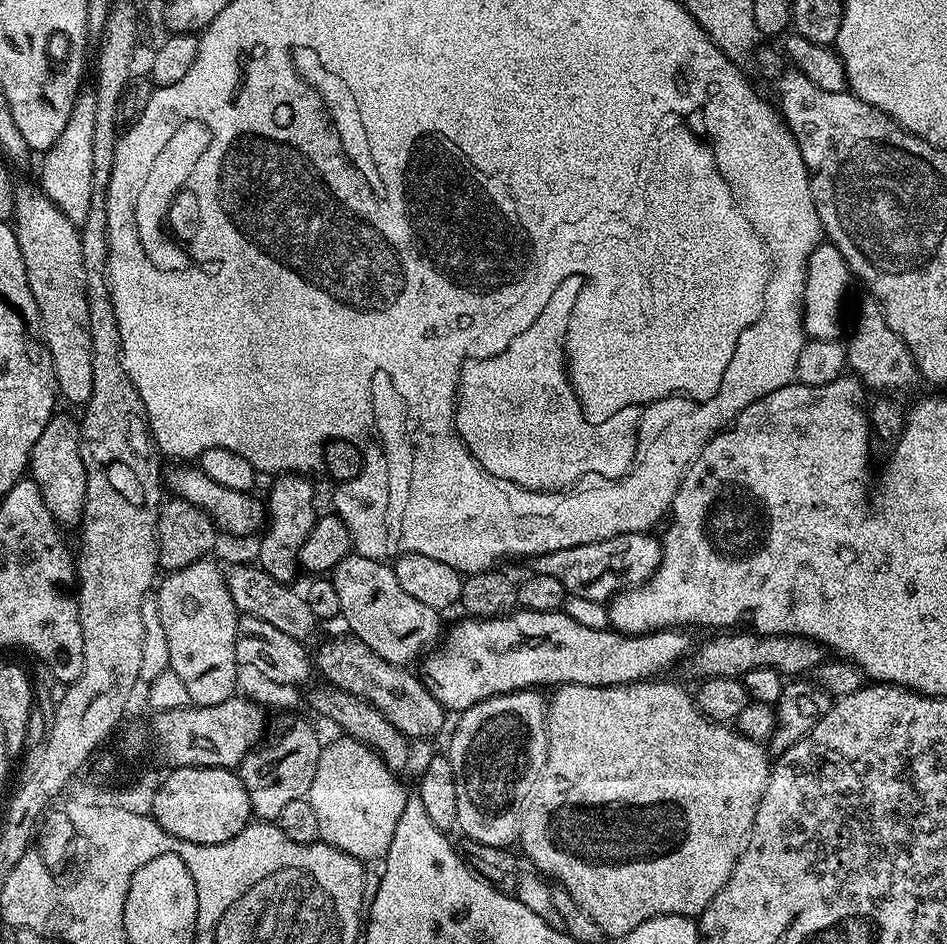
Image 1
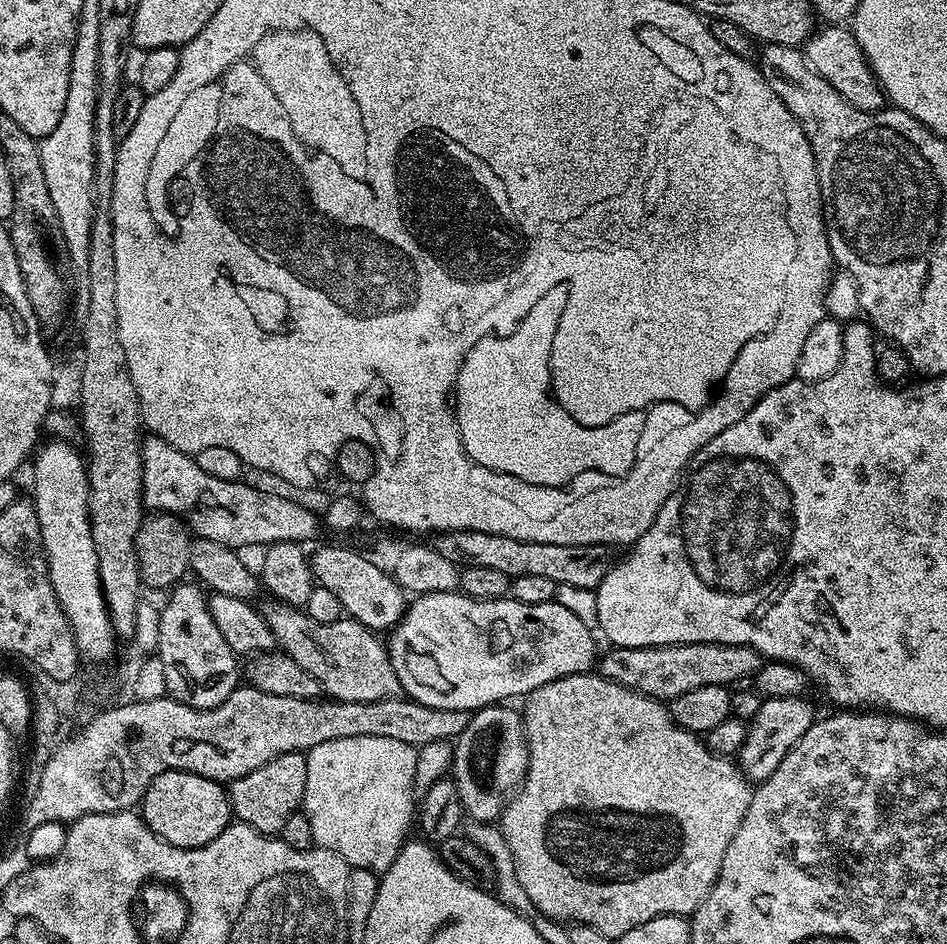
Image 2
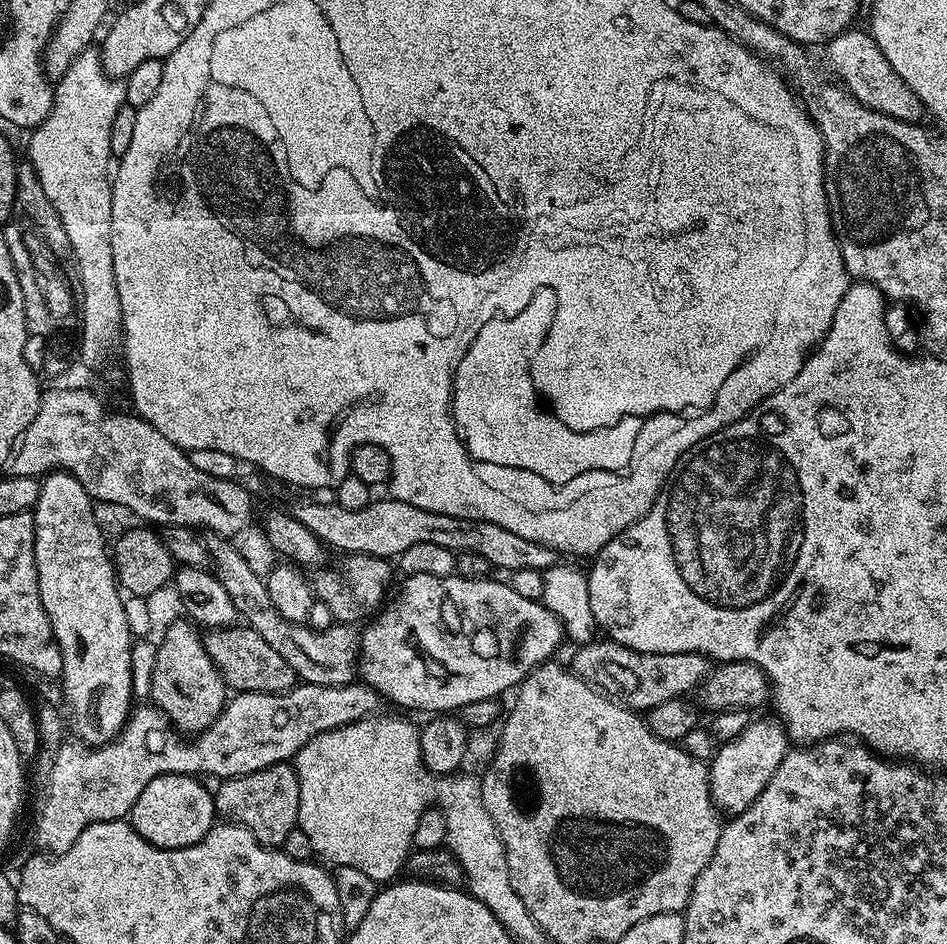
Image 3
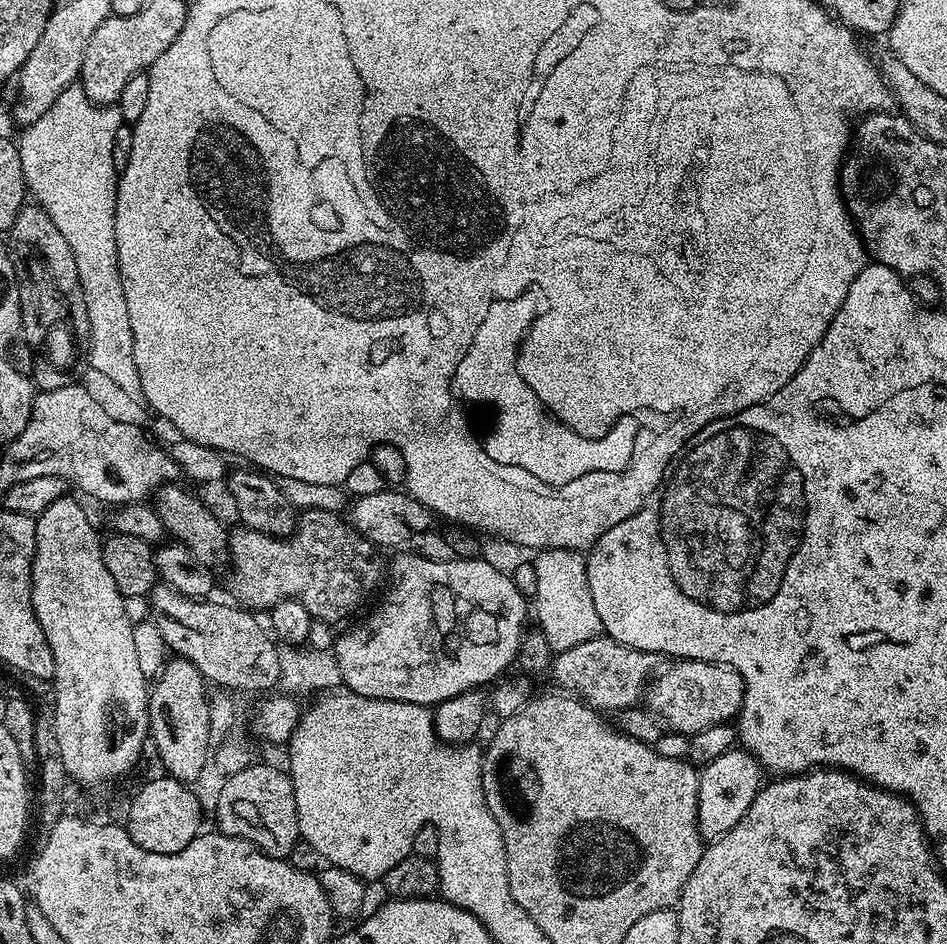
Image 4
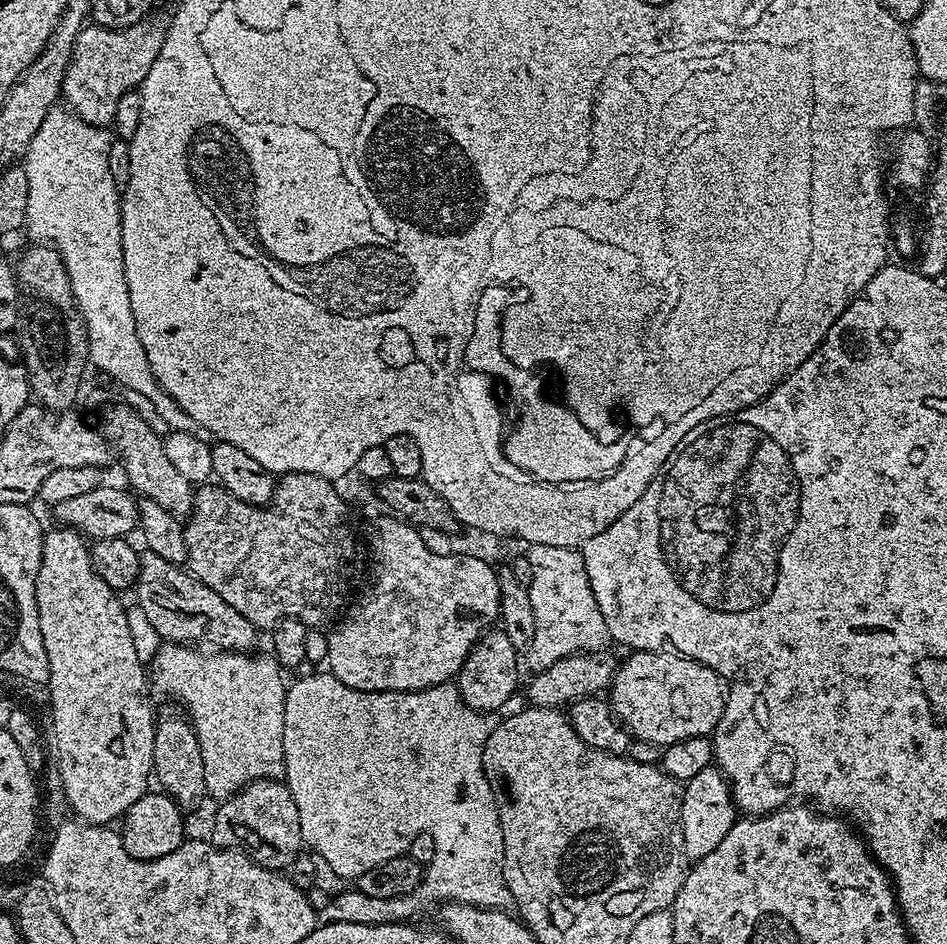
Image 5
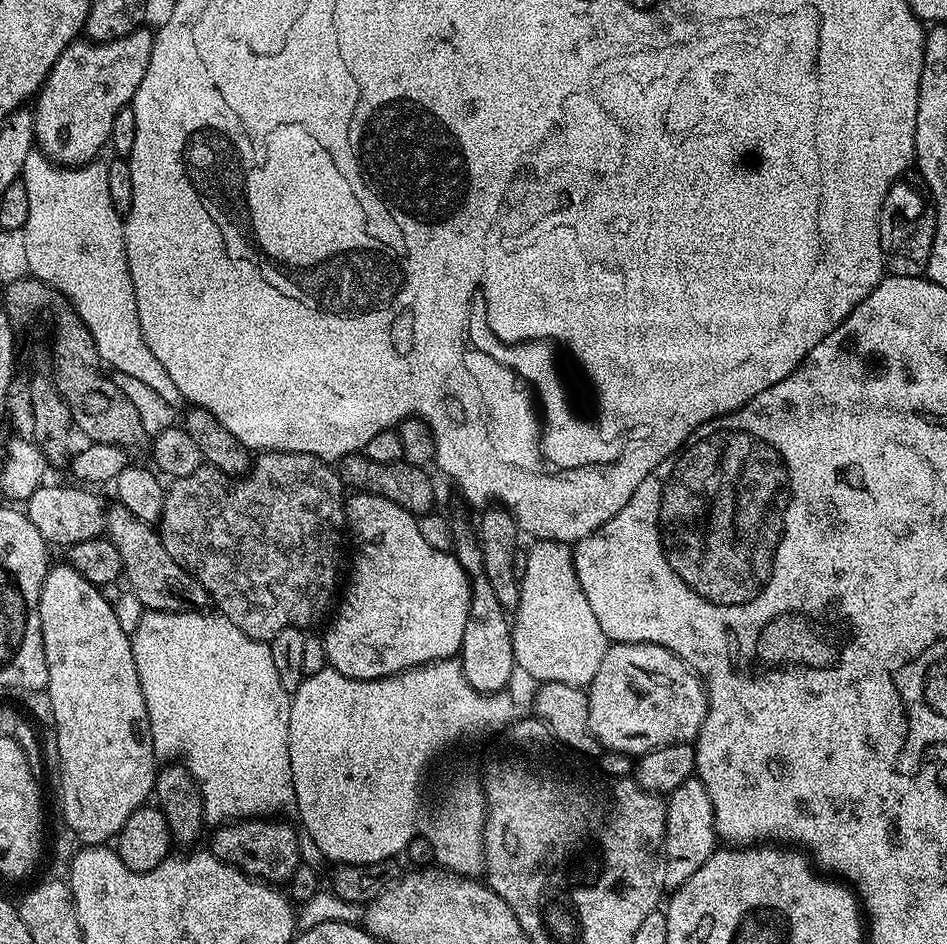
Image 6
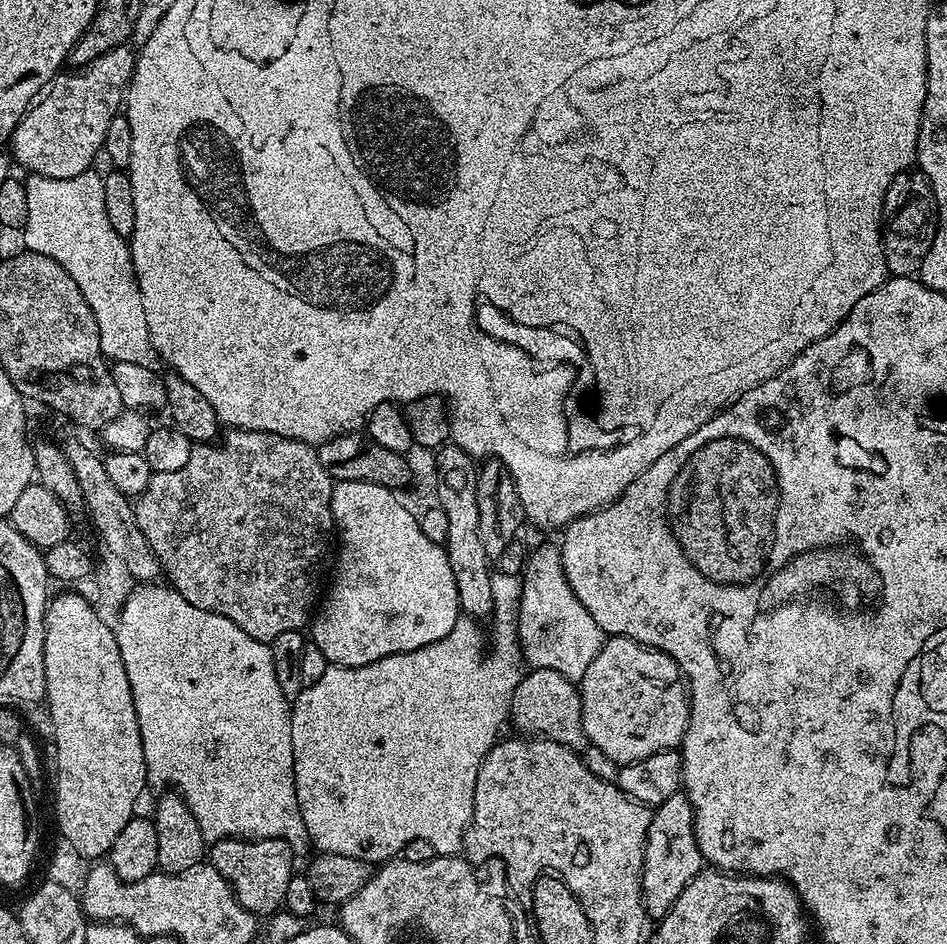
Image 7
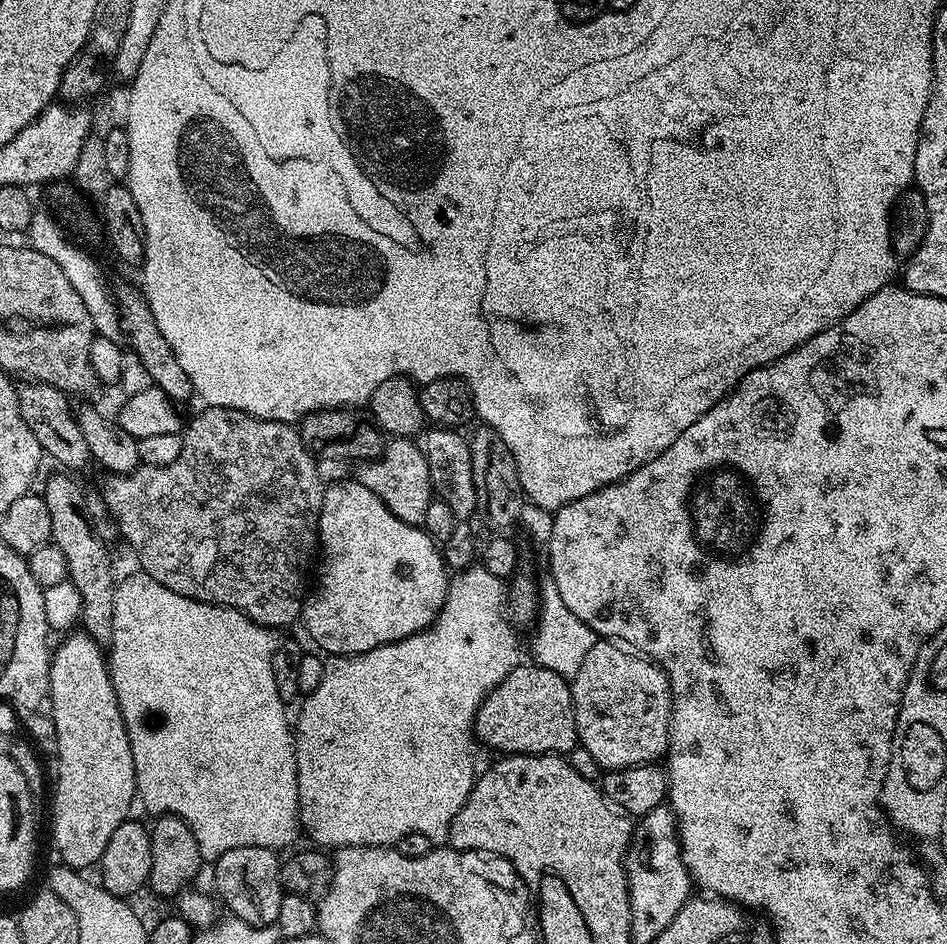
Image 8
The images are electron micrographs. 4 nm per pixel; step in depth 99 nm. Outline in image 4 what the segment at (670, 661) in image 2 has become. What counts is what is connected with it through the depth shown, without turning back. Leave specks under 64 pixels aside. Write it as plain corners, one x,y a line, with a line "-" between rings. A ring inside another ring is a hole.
601,634
590,638
590,642
581,642
579,646
570,646
570,650
555,653
550,660
550,676
564,687
561,689
565,693
583,700
592,708
615,714
641,703
657,671
656,660
657,653
631,648

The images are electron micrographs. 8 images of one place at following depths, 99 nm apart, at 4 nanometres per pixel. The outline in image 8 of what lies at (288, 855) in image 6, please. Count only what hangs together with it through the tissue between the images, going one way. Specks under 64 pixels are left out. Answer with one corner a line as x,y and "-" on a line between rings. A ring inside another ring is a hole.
238,846
238,850
226,850
214,862
216,868
216,892
219,903
229,909
231,915
236,916
242,922
250,922
250,926
266,926
275,924
278,918
278,906
282,906
282,898
286,895
284,888
280,885
281,857
273,849
262,846

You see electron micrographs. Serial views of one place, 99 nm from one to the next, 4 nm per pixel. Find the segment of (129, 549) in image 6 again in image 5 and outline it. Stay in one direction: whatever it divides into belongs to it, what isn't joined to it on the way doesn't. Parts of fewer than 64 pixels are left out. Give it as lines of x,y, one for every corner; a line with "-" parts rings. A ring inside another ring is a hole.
145,551
140,557
140,573
134,585
138,594
138,612
148,619
148,624
161,637
164,642
173,644
187,644
189,646
211,646
222,652
248,652
256,644
258,630
222,594
214,594
210,586
206,586
188,571
187,567
166,562
166,558
158,558
158,554

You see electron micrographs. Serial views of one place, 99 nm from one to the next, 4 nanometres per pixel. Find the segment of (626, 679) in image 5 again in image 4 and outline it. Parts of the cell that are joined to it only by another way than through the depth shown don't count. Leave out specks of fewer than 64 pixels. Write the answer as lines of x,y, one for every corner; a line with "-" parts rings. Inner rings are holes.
680,658
677,661
664,673
661,671
646,689
646,707
657,720
673,732
691,734
739,717
744,701
744,679
738,670
728,664
711,664
708,660

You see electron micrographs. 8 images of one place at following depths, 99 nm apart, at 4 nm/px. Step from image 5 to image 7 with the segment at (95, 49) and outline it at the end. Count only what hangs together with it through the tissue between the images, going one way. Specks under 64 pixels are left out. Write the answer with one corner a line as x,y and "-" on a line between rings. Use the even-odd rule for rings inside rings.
131,47
115,48
103,52
86,65
77,67
76,72
64,70
48,85
46,91
33,103
32,107
24,113
12,132
10,141
10,156
17,165
25,168
25,173
33,176
45,176
55,180
78,178
78,174
89,171
92,164
104,150
106,142
106,129
110,126
110,118
114,118
121,111
122,101
126,96
132,71
136,68
137,53

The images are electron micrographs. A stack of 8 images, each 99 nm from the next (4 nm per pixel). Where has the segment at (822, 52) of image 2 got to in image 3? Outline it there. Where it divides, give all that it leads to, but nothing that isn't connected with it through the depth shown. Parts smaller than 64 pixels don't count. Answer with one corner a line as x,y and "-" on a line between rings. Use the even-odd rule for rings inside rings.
848,29
829,41
826,51
833,70
840,76
839,81
860,104
888,117
898,118
899,121
919,123
921,117
925,116
924,104
914,90
902,82
867,29

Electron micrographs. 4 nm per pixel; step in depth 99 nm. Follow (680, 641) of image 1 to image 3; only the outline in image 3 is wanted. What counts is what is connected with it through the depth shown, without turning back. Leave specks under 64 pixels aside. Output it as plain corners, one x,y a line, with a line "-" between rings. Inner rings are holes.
434,574
404,576
402,580
404,585
401,586
400,593
393,600
391,597
379,609
375,618
367,621
366,627
368,629
363,629
360,632
358,672
362,677
363,683
370,685
375,692
379,692
385,701
393,700
394,703
401,704
404,708
417,708
420,712
428,712
427,714
448,714
453,710
465,708
470,702
482,702
483,700
503,697
502,694
507,688
509,690
515,689
539,664
549,663
555,657
552,655
555,654
556,647
562,642
565,643
566,640
564,628
561,626
558,617
549,608
544,607
541,601
522,598
512,589
511,583
504,581
503,584
500,580
492,579
471,580
465,576
457,576
455,574
450,576
435,576

